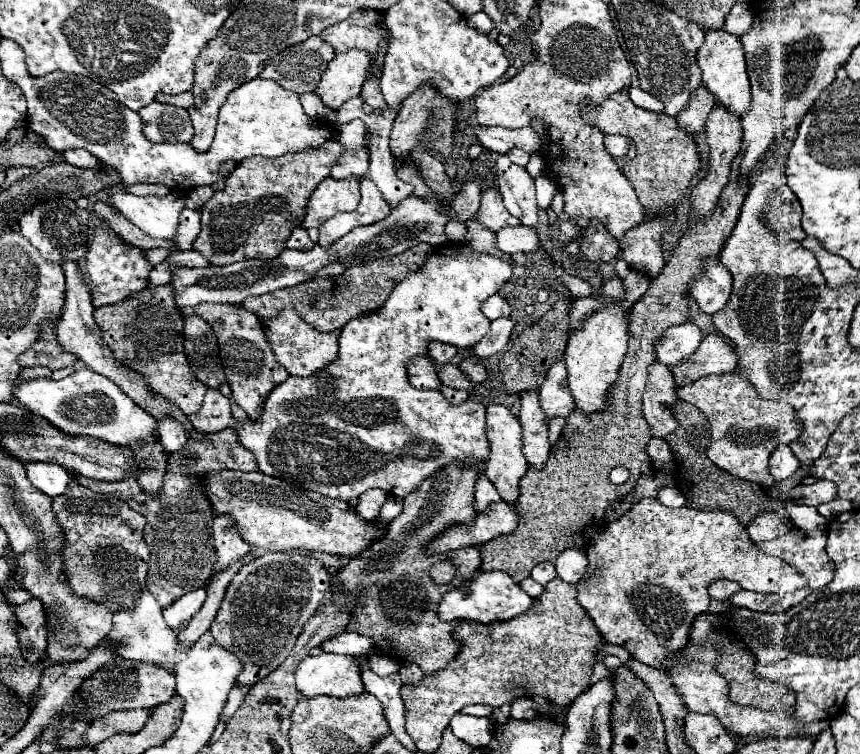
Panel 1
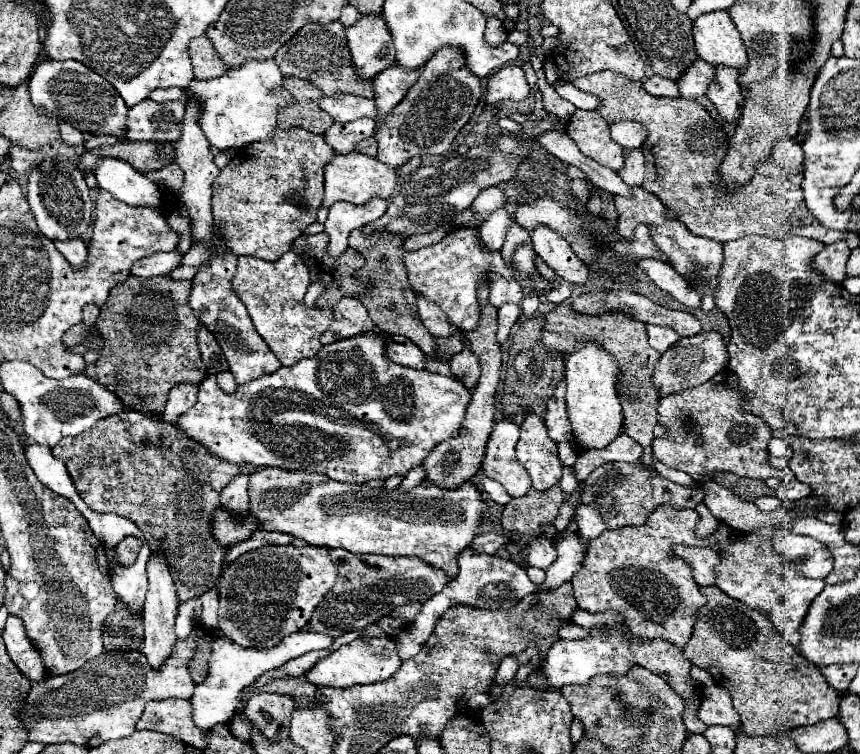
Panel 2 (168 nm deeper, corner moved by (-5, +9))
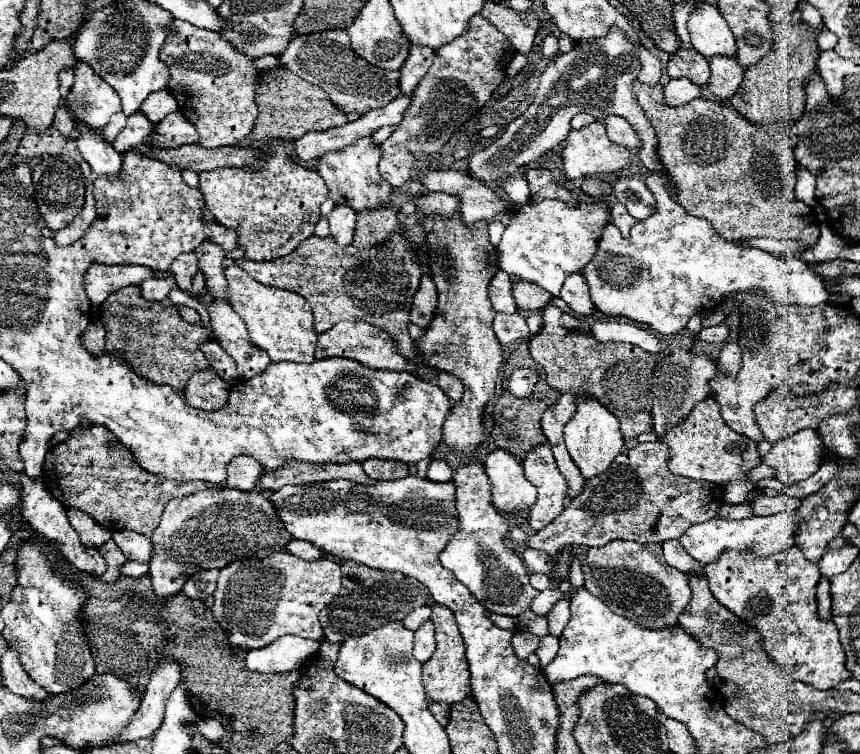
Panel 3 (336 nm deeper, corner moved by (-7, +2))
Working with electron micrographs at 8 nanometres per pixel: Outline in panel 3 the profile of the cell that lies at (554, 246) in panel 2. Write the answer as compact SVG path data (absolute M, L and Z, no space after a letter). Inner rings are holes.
M572 274L566 278L560 298L578 314L578 316L590 316L594 312L594 304L590 302L588 284L582 274Z

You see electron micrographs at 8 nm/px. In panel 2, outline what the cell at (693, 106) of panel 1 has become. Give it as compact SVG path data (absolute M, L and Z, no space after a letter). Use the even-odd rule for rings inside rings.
M698 59L684 75L682 79L678 79L678 89L680 89L680 97L682 99L700 99L706 95L708 85L714 79L714 67L704 63L702 59Z

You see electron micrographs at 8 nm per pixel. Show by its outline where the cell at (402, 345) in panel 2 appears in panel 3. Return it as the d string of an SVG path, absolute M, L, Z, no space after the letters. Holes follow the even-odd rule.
M362 320L338 322L336 326L332 326L330 330L322 332L318 336L316 358L320 360L320 358L334 358L334 356L358 360L360 364L374 368L374 370L406 370L406 360L404 360L404 356L398 354L392 338L384 330L380 330L368 322L362 322Z

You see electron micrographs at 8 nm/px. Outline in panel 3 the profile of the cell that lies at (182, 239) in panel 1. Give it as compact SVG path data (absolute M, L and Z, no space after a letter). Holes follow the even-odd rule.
M182 254L170 266L170 274L174 276L176 286L184 294L190 294L190 284L192 284L192 278L196 272L198 272L198 258L194 254Z

